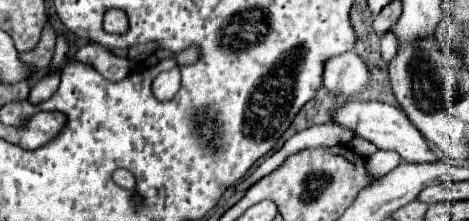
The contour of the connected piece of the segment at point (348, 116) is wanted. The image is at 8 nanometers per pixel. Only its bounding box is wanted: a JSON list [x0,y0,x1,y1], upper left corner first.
[335,101,439,163]

